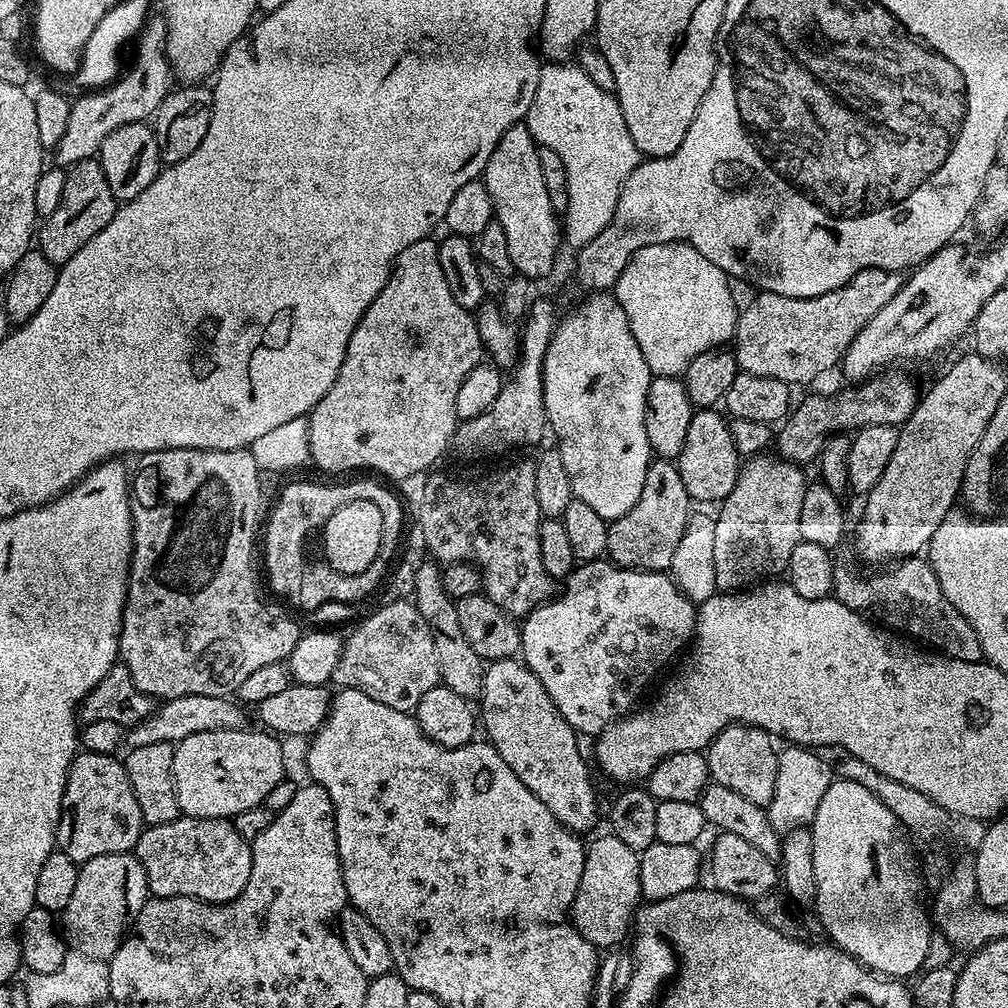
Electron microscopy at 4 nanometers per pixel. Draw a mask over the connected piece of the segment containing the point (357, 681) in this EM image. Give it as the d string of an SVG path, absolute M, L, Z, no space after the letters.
M389 599L385 603L346 636L331 683L340 688L357 688L386 706L394 706L394 710L411 713L422 694L440 684L434 638L426 618L422 618L411 599Z

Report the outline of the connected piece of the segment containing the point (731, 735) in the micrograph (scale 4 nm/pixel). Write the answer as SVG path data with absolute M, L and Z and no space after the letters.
M741 723L730 725L726 730L719 732L706 749L709 777L722 786L730 786L730 790L742 794L742 798L748 799L749 802L754 802L754 806L767 808L774 798L774 786L778 782L778 762L780 761L778 748L772 744L775 744L773 737L760 728Z

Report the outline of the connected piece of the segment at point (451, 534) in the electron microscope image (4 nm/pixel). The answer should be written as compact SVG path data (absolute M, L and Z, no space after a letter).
M520 460L493 472L480 472L477 476L447 476L444 472L435 472L427 477L424 501L420 504L420 536L424 539L420 540L427 555L432 555L429 557L441 565L475 564L480 569L483 595L514 618L529 616L538 606L553 599L554 577L546 574L546 566L542 566L542 549L538 547L542 517L538 498L534 495L533 461Z

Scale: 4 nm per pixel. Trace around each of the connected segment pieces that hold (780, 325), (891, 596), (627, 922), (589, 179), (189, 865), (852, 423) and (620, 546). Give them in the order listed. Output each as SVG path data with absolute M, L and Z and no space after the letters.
M867 268L856 275L849 284L843 284L838 290L830 290L826 294L818 294L814 298L790 298L773 292L757 291L756 297L748 305L739 309L736 318L736 334L734 351L736 366L741 372L758 374L762 378L778 378L783 384L808 384L819 378L823 372L839 365L844 359L846 350L854 342L854 338L898 294L906 279L904 272L887 272L881 268Z
M837 555L835 562L832 591L835 599L850 606L850 610L867 614L893 633L903 634L955 660L975 664L984 660L982 642L974 626L954 607L950 598L946 598L938 582L938 574L934 574L927 559L909 556L908 559L893 563L883 570L873 571L876 572L873 576L860 576L861 565L855 555Z
M614 835L600 836L585 847L582 882L578 882L578 890L574 894L570 919L578 934L598 950L612 950L623 938L624 931L627 928L629 931L636 909L641 907L639 865L639 855Z
M548 62L541 67L538 90L534 90L534 102L530 102L526 123L537 145L555 150L566 166L570 198L562 214L562 236L567 247L569 244L572 250L584 248L586 242L594 242L594 238L598 238L598 234L602 234L602 230L606 230L606 226L614 218L618 194L626 178L630 178L642 159L638 146L634 146L634 138L630 138L630 130L626 130L626 118L622 118L620 104L613 93L597 86L581 70L579 63Z
M180 815L174 822L149 824L140 833L134 854L146 870L148 891L153 897L185 896L207 904L225 904L250 882L252 845L234 830L231 819Z
M892 366L868 377L855 386L844 386L833 396L808 396L800 405L789 411L774 436L775 451L792 464L808 466L820 455L820 447L829 436L852 434L875 424L899 426L910 418L916 409L916 384L899 367Z
M653 459L646 470L646 482L642 482L638 502L608 525L607 559L620 568L668 572L674 562L674 550L678 550L678 542L682 542L682 534L693 515L692 508L694 504L688 499L686 486L682 486L679 467L670 460Z

